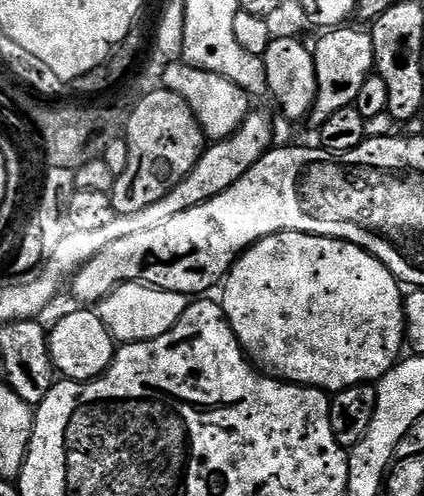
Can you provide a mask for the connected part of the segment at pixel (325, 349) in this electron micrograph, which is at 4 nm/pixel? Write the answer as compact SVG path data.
M276 233L270 237L264 237L261 241L256 241L250 249L246 249L238 257L223 282L225 294L219 297L219 304L241 348L262 370L268 371L272 376L287 381L291 385L307 385L311 389L324 389L326 393L332 395L347 387L380 382L389 373L394 372L396 365L393 364L396 363L397 356L401 353L401 345L403 349L407 341L405 297L400 288L402 289L402 286L393 272L382 261L375 259L366 249L360 249L358 245L336 241L334 237L316 237L314 233Z

